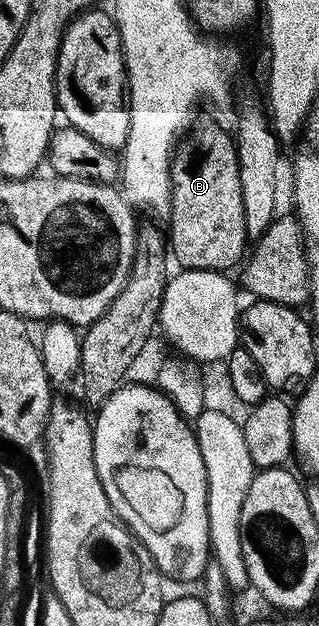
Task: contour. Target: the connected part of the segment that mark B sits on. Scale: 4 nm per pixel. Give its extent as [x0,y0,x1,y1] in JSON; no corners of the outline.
[170,124,250,273]

